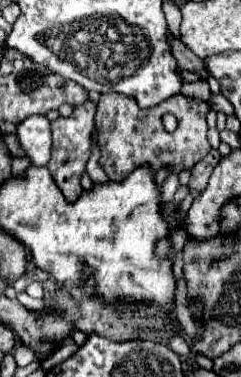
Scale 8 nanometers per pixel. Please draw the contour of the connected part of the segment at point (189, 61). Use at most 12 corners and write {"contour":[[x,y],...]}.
{"contour":[[171,36],[171,48],[181,68],[209,78],[205,60]]}

